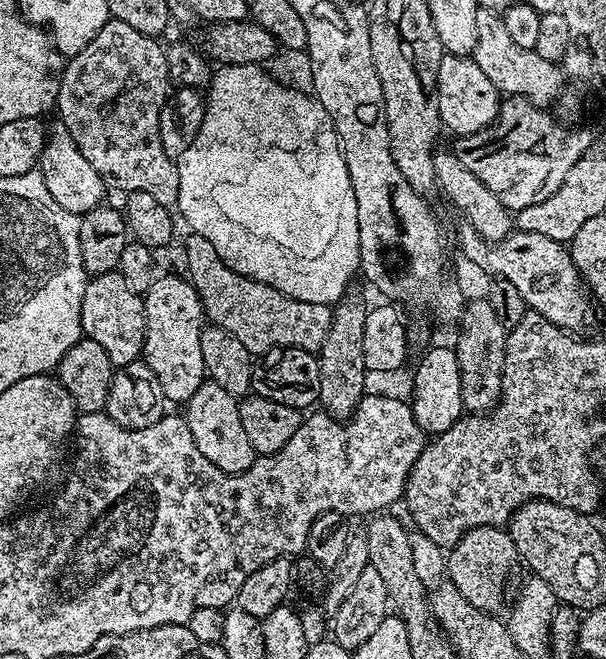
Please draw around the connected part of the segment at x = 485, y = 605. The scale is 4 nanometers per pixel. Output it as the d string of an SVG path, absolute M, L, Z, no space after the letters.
M475 527L449 549L445 557L445 571L449 583L476 609L495 613L502 600L502 580L519 561L515 544L504 528Z

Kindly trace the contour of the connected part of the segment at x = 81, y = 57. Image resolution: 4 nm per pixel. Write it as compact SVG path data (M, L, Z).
M109 18L102 26L102 30L98 30L96 37L77 56L71 57L65 63L64 72L60 75L55 111L60 112L60 116L58 116L59 123L64 124L70 138L74 138L74 146L78 146L78 150L82 150L82 154L86 157L86 162L90 162L90 166L94 166L94 170L98 170L98 174L103 178L105 185L109 189L117 188L120 194L130 192L150 194L158 202L172 206L175 205L178 198L178 170L176 169L176 161L168 158L165 151L162 150L162 141L159 137L159 114L170 95L166 48L163 43L161 45L160 43L161 41L157 37L147 36L142 34L142 30L134 30L134 26L129 26L126 22Z

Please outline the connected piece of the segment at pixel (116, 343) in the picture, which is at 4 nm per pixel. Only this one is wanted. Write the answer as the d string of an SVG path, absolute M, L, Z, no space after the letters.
M120 271L107 272L89 279L82 294L80 330L87 339L98 342L106 350L106 358L116 368L141 359L144 351L144 297L126 286Z

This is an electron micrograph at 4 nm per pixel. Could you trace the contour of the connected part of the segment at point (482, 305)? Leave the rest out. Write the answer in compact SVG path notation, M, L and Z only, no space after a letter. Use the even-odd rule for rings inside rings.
M487 298L469 299L465 303L458 321L459 328L454 347L458 358L458 374L462 378L464 412L487 414L500 402L506 329L502 322L498 322L498 314L494 314L494 306L490 306Z

